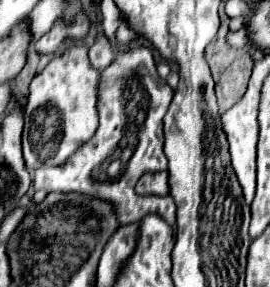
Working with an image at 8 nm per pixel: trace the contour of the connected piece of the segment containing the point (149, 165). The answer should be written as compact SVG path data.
M135 47L127 53L117 53L113 65L101 73L99 83L99 129L71 159L61 167L39 167L35 171L35 189L45 191L77 191L83 195L107 199L115 203L121 223L137 223L145 215L159 215L169 225L175 225L175 203L167 197L135 195L135 181L147 171L165 171L167 157L163 153L163 115L173 99L173 89L167 83L155 81L143 71L143 57L151 55L147 47Z

